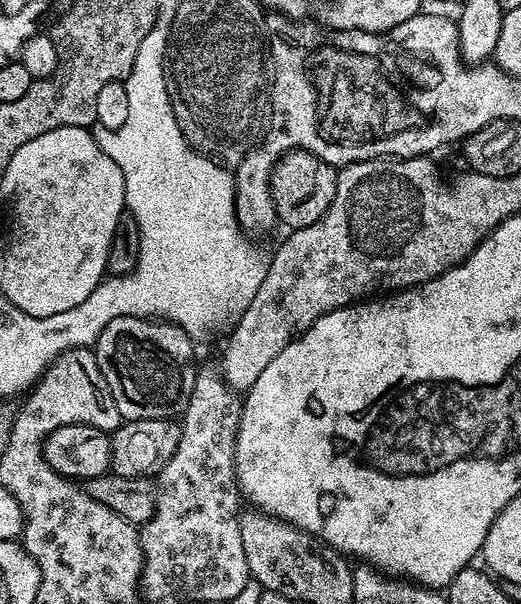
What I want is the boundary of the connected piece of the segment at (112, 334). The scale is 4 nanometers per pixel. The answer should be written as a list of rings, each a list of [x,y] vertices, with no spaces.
[[[119,316],[99,332],[95,343],[95,353],[99,372],[103,372],[103,380],[107,380],[107,388],[111,388],[111,396],[119,408],[122,419],[151,420],[152,418],[172,418],[184,415],[187,404],[191,400],[191,388],[195,388],[195,376],[198,367],[193,366],[194,339],[189,337],[183,328],[171,322],[135,316]]]

